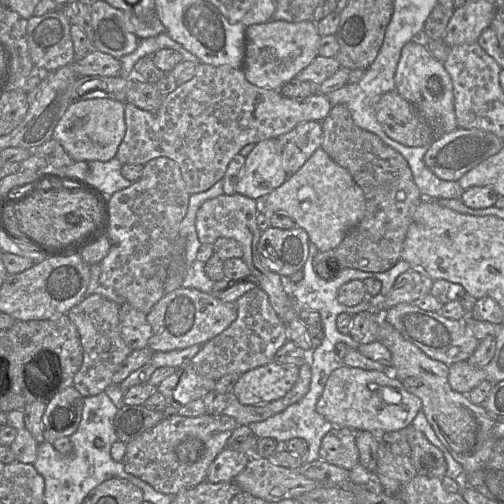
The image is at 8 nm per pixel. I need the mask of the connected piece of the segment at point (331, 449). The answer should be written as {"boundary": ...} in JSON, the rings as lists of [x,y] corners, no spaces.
{"boundary":[[[333,426],[322,439],[319,457],[327,463],[350,471],[359,463],[355,431]]]}

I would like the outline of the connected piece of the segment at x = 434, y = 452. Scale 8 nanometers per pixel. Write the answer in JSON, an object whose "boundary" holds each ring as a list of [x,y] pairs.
{"boundary":[[[412,425],[399,431],[405,435],[410,445],[410,459],[417,474],[431,478],[444,478],[447,464],[442,452]]]}

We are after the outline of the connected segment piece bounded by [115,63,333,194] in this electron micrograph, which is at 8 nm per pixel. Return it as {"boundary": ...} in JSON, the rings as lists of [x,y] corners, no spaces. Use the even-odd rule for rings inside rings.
{"boundary":[[[204,63],[197,64],[195,76],[165,96],[156,110],[145,111],[126,102],[124,106],[125,136],[115,157],[122,165],[140,164],[143,166],[154,158],[170,158],[179,165],[189,194],[206,191],[221,180],[230,161],[247,144],[278,138],[302,122],[322,122],[333,107],[324,94],[316,93],[305,98],[288,98],[278,90],[265,89],[251,84],[246,79],[242,68]]]}

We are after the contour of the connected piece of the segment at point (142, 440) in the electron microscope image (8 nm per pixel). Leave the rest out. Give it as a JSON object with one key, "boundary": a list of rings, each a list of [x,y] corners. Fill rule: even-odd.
{"boundary":[[[205,413],[197,417],[170,415],[134,440],[125,443],[125,471],[151,485],[157,492],[174,496],[206,480],[207,471],[226,447],[238,423],[234,418]]]}

